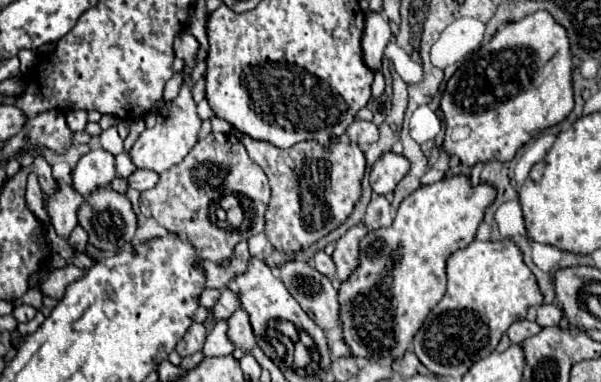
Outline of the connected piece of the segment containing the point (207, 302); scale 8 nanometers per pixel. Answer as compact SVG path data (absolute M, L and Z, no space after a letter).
M203 290L203 294L201 294L201 298L199 298L199 302L201 302L201 306L205 306L205 308L213 308L215 304L217 304L217 300L219 300L219 296L221 296L221 292L219 290Z

